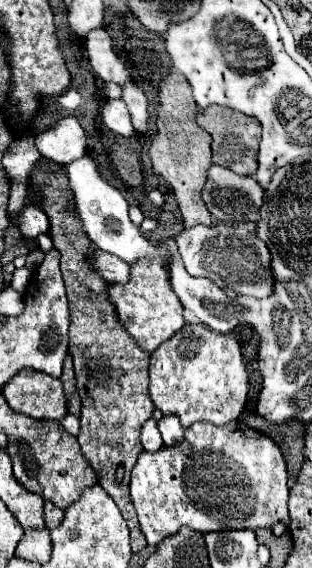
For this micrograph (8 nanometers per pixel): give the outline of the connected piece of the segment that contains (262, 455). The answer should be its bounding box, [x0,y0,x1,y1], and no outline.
[130,420,289,546]

